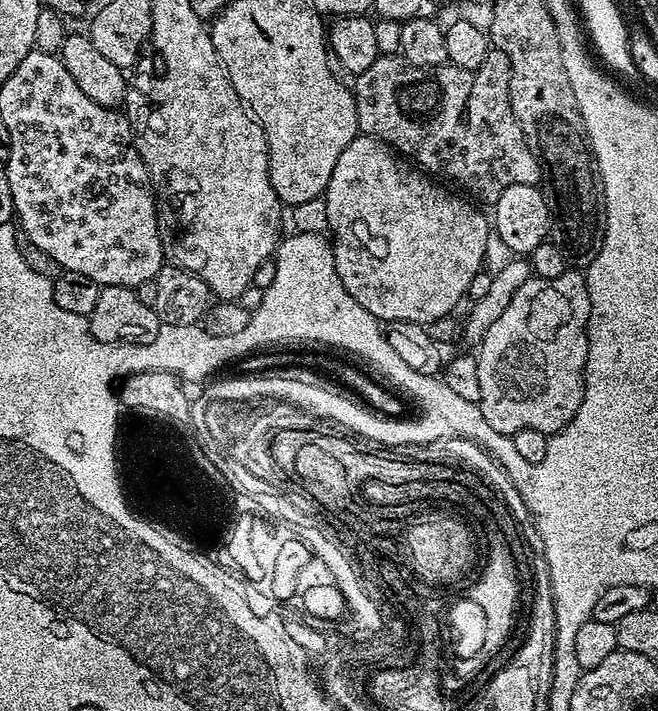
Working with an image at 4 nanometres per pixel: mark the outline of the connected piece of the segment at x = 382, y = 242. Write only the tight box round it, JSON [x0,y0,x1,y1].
[324,134,490,326]

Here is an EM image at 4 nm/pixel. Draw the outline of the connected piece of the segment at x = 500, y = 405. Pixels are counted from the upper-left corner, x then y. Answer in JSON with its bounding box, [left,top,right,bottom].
[475,270,591,437]

